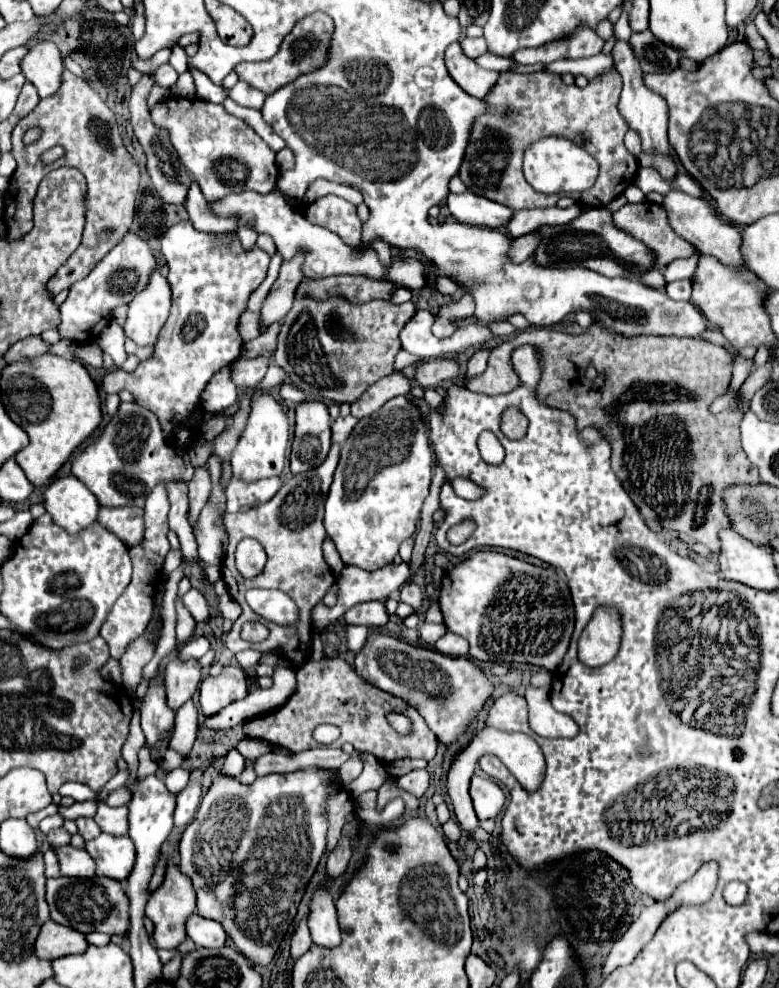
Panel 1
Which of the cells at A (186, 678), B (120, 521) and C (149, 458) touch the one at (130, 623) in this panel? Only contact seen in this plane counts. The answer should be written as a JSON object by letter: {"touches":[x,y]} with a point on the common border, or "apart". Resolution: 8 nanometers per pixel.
{"A":"apart","B":{"touches":[144,529]},"C":{"touches":[150,492]}}

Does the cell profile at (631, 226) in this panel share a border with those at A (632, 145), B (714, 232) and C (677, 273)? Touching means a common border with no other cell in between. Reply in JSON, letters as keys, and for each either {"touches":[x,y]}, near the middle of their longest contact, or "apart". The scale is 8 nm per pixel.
{"A":"apart","B":{"touches":[675,232]},"C":{"touches":[678,258]}}

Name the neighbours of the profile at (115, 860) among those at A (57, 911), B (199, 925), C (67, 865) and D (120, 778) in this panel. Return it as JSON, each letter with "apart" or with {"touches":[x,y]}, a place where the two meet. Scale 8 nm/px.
{"A":{"touches":[110,877]},"B":"apart","C":{"touches":[92,859]},"D":"apart"}

